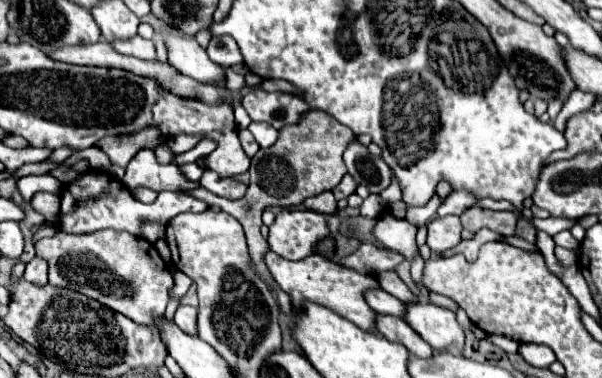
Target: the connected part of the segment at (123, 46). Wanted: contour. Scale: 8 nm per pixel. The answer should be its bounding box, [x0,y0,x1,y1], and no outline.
[112,36,158,60]

